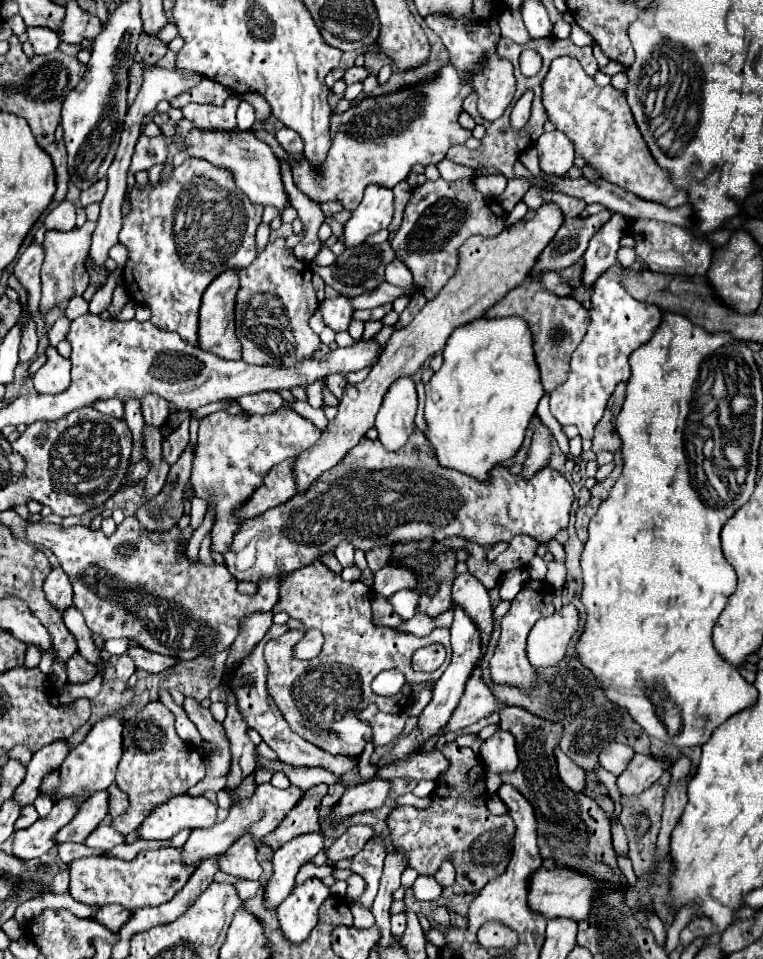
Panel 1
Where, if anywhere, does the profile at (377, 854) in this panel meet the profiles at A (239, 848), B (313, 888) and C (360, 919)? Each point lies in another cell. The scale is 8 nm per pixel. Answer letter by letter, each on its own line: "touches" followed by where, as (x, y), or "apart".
A: apart
B: apart
C: touches (362, 905)

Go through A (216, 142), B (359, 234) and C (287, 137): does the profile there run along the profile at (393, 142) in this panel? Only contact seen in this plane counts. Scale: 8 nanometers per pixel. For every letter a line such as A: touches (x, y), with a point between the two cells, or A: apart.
A: touches (267, 145)
B: touches (366, 188)
C: touches (286, 150)

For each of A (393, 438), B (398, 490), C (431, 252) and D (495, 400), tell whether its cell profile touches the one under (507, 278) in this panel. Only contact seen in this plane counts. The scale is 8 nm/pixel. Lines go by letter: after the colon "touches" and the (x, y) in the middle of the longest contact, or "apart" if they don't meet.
A: touches (385, 394)
B: touches (332, 466)
C: touches (458, 257)
D: touches (460, 326)

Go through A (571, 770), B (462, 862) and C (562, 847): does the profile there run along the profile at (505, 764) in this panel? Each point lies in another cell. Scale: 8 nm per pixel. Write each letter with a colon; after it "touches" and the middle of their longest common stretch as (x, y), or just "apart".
A: apart
B: touches (482, 761)
C: touches (515, 748)

